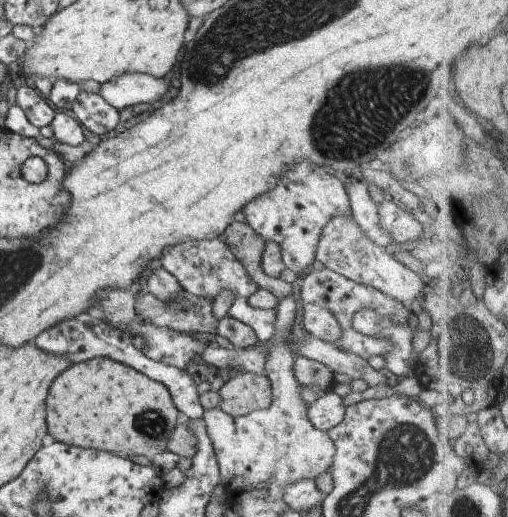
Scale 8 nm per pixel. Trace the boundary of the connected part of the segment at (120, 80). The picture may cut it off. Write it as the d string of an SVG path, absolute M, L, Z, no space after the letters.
M124 72L101 85L100 95L119 112L141 103L161 100L169 90L167 77L157 78L143 72Z

